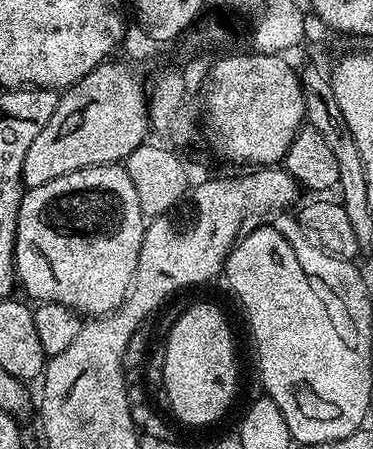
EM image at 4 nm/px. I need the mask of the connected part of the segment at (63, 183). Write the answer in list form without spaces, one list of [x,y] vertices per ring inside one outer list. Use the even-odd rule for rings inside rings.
[[[113,164],[110,166],[91,166],[90,168],[82,168],[74,172],[66,172],[66,176],[58,176],[54,180],[50,180],[41,186],[31,187],[20,199],[20,211],[18,212],[18,228],[16,229],[16,264],[17,267],[24,268],[28,258],[32,258],[28,262],[28,266],[32,270],[21,269],[18,274],[18,286],[22,291],[25,290],[29,294],[29,299],[36,298],[37,303],[53,302],[54,304],[62,304],[66,308],[76,311],[81,316],[103,316],[111,314],[124,302],[124,297],[128,294],[128,290],[132,287],[134,280],[134,272],[138,268],[138,252],[142,252],[142,236],[146,219],[142,208],[138,204],[138,192],[134,192],[134,184],[130,184],[130,176],[123,165]],[[44,262],[48,265],[48,270],[40,270],[44,266]]]

